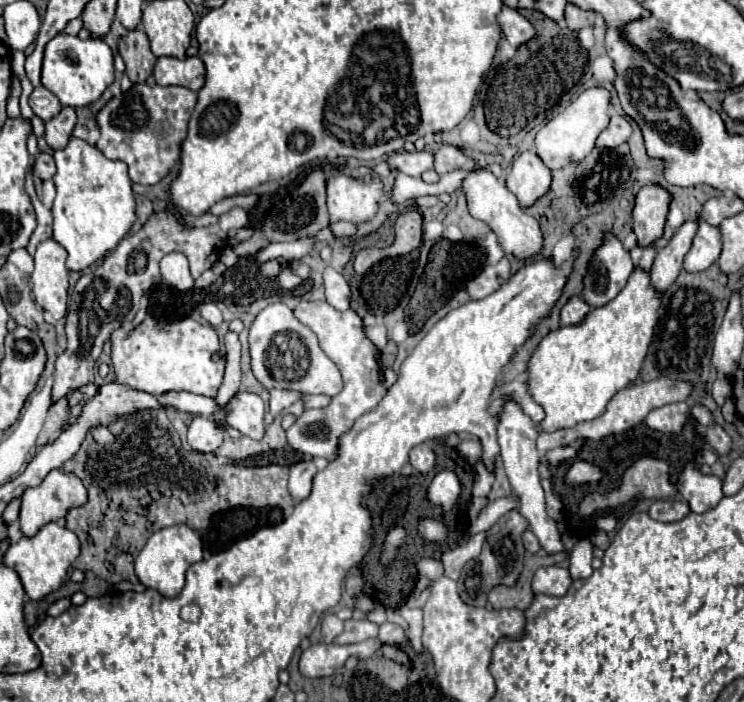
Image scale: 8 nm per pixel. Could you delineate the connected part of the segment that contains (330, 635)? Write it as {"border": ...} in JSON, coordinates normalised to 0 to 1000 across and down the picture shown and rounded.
{"border":[[[438,873],[433,882],[433,913],[446,916],[449,907],[460,902],[460,896],[462,896],[462,887],[449,873]]]}

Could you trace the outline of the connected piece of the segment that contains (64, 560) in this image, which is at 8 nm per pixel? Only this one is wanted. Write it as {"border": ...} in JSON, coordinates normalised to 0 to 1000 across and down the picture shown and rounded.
{"border":[[[70,742],[70,745],[62,745],[46,765],[30,765],[24,774],[13,776],[5,791],[5,802],[22,811],[22,816],[30,825],[35,848],[51,856],[83,833],[91,816],[91,808],[105,793],[105,788],[108,788],[108,774],[99,756]]]}

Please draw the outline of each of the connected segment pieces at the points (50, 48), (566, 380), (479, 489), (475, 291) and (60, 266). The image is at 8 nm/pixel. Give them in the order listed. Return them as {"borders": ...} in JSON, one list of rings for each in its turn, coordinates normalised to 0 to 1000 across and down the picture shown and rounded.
{"borders":[[[[78,47],[59,70],[59,90],[56,90],[56,121],[67,127],[83,150],[91,152],[113,152],[129,144],[140,127],[153,115],[153,87],[151,70],[134,53],[108,56],[105,50]]],[[[852,380],[841,409],[820,432],[796,440],[777,463],[753,466],[747,472],[739,472],[728,483],[726,494],[720,497],[720,503],[710,517],[712,528],[710,557],[718,566],[718,571],[726,574],[734,585],[734,594],[726,603],[728,614],[763,611],[780,600],[793,600],[804,594],[815,583],[815,574],[823,568],[823,563],[858,537],[871,491],[879,477],[879,466],[884,460],[884,440],[890,432],[890,420],[892,415],[884,415],[874,403],[874,386]]],[[[645,654],[640,662],[637,662],[637,705],[642,708],[653,708],[659,702],[659,694],[664,688],[664,677],[661,671],[651,662],[651,657]]],[[[675,369],[669,377],[653,380],[642,395],[629,400],[626,412],[634,426],[651,426],[659,417],[669,415],[669,409],[680,403],[680,397],[685,397],[685,377],[683,369]]],[[[62,340],[51,349],[46,363],[46,386],[40,395],[48,432],[83,454],[91,443],[91,383],[89,355],[73,340]]]]}

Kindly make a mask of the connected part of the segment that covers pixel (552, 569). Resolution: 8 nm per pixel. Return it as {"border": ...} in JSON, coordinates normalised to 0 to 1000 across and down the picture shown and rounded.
{"border":[[[739,805],[739,808],[726,808],[715,825],[715,842],[718,845],[731,845],[731,848],[745,848],[755,850],[766,839],[766,816],[763,811],[753,805]]]}

